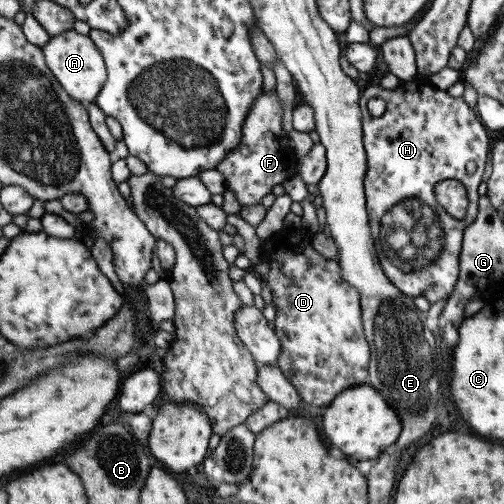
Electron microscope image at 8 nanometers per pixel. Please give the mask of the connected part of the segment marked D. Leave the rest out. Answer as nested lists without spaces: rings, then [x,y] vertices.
[[[302,229],[296,230],[279,230],[268,236],[262,241],[261,245],[261,261],[267,262],[269,268],[264,276],[267,286],[272,296],[273,308],[275,310],[275,318],[273,321],[273,331],[278,338],[281,352],[279,352],[279,358],[277,358],[277,367],[279,371],[283,373],[283,377],[295,388],[296,393],[300,396],[300,400],[311,406],[318,406],[321,408],[326,407],[335,398],[335,395],[342,390],[354,387],[357,385],[365,384],[368,382],[368,361],[369,361],[369,347],[366,341],[365,335],[362,331],[361,324],[361,311],[359,295],[357,290],[353,286],[348,285],[340,275],[340,268],[337,260],[328,259],[321,256],[310,243],[310,236],[306,235]]]

